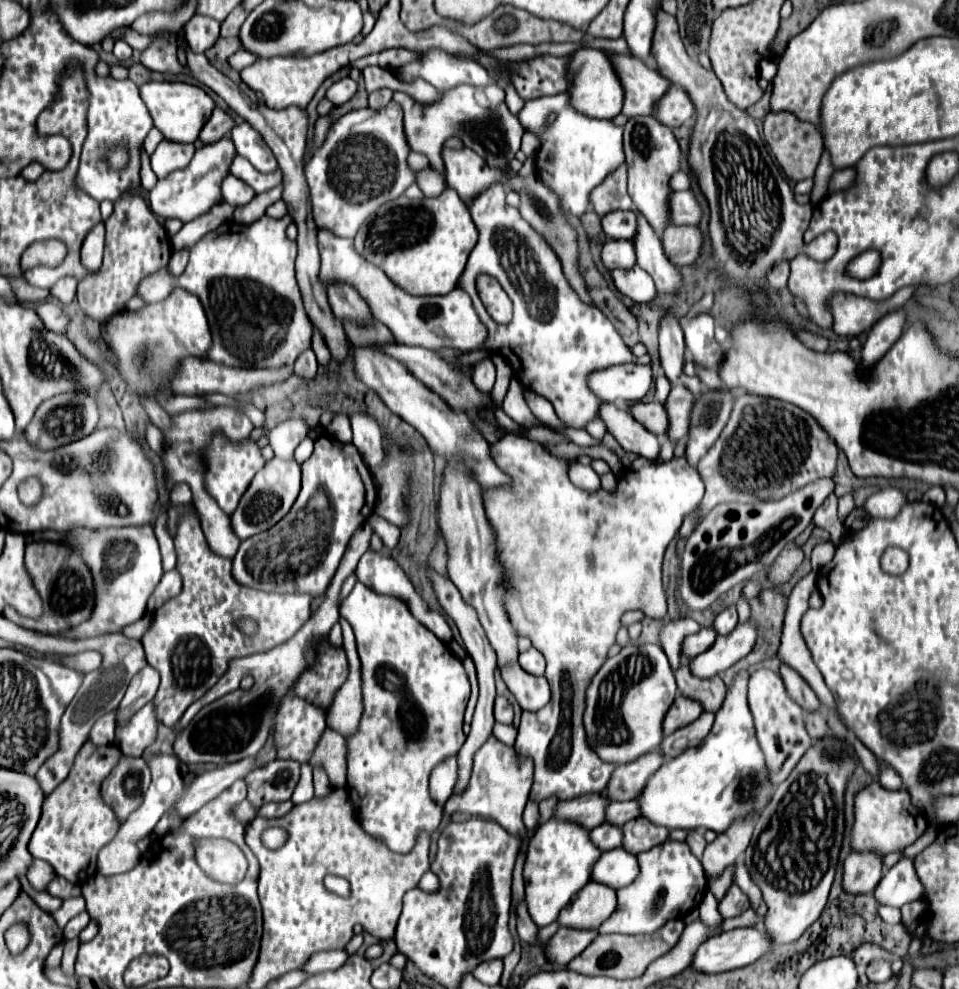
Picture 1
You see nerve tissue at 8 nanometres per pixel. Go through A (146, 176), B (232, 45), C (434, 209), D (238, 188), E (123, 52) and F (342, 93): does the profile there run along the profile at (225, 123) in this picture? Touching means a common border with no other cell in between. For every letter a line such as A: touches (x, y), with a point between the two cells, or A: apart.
A: apart
B: apart
C: apart
D: apart
E: apart
F: apart

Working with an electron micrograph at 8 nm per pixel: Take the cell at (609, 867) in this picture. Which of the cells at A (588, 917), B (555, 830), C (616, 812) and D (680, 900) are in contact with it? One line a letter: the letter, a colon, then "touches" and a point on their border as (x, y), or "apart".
A: touches (603, 883)
B: touches (593, 866)
C: apart
D: touches (636, 876)

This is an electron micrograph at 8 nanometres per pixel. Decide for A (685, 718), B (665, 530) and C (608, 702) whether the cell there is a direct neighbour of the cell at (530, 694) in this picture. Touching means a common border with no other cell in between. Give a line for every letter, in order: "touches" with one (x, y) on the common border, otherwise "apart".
A: apart
B: touches (548, 700)
C: apart

